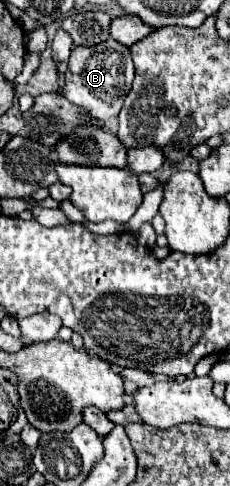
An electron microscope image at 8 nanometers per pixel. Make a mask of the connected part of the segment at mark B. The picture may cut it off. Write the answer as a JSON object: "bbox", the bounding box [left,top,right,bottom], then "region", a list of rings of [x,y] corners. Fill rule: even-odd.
{"bbox":[63,39,135,119],"region":[[[107,39],[97,47],[73,47],[69,57],[69,69],[65,73],[63,95],[81,107],[87,107],[97,119],[113,119],[119,115],[123,107],[123,99],[127,97],[133,83],[135,67],[131,61],[131,53],[125,45],[115,39]]]}

